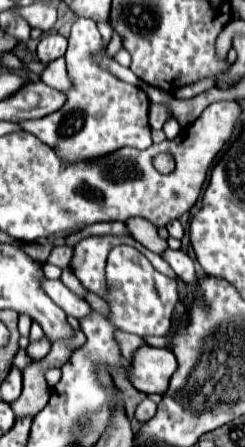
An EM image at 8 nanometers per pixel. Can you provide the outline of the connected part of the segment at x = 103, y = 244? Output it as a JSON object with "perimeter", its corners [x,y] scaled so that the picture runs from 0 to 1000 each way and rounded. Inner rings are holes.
{"perimeter":[[[412,526],[412,530],[355,530],[339,539],[322,539],[298,553],[298,575],[290,575],[290,606],[306,611],[306,620],[331,629],[331,638],[404,660],[429,655],[429,584],[445,562],[469,548],[535,548],[551,557],[567,557],[608,584],[616,593],[657,606],[682,620],[714,620],[706,602],[657,579],[657,570],[616,566],[608,557],[592,557],[576,544],[559,544],[535,526]]]}

